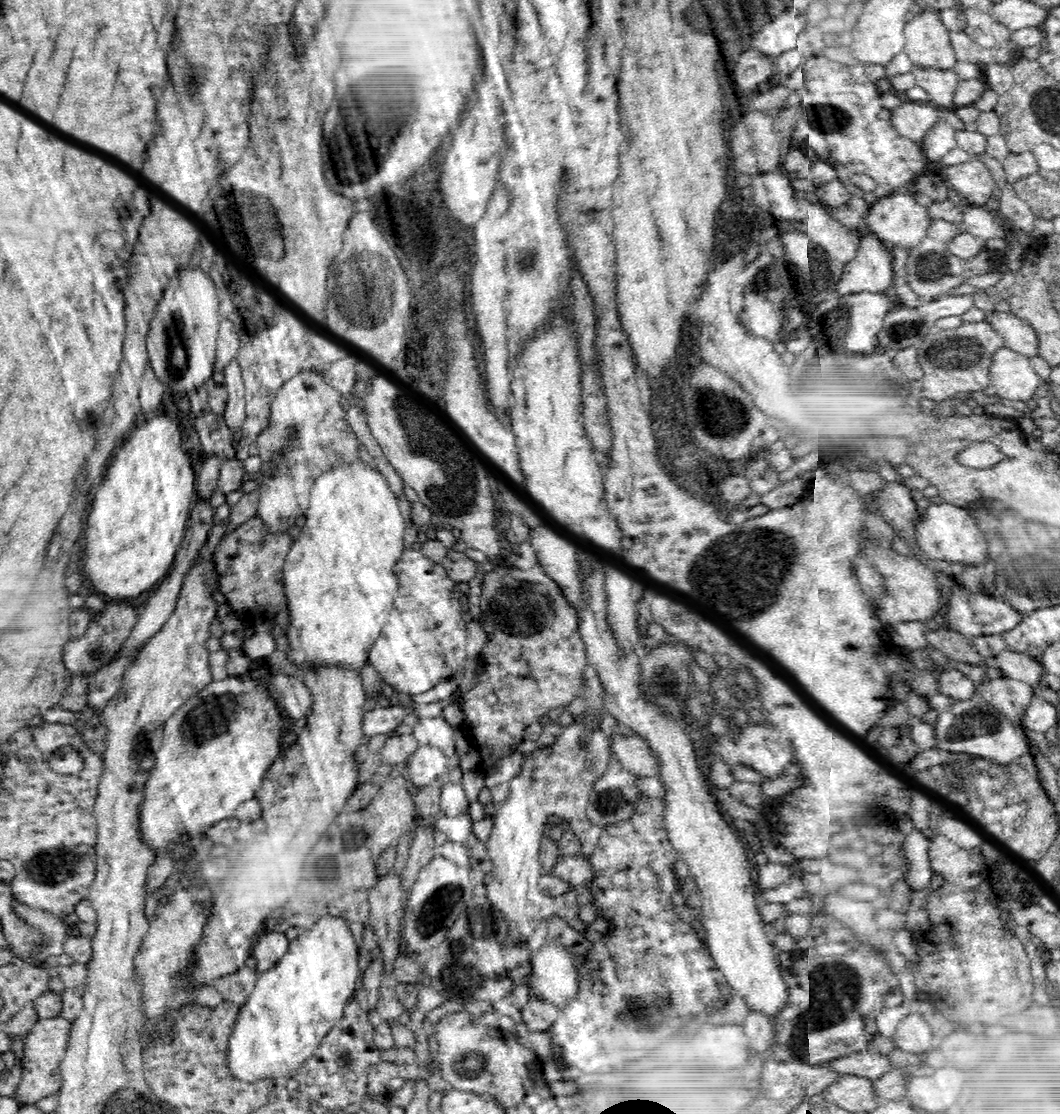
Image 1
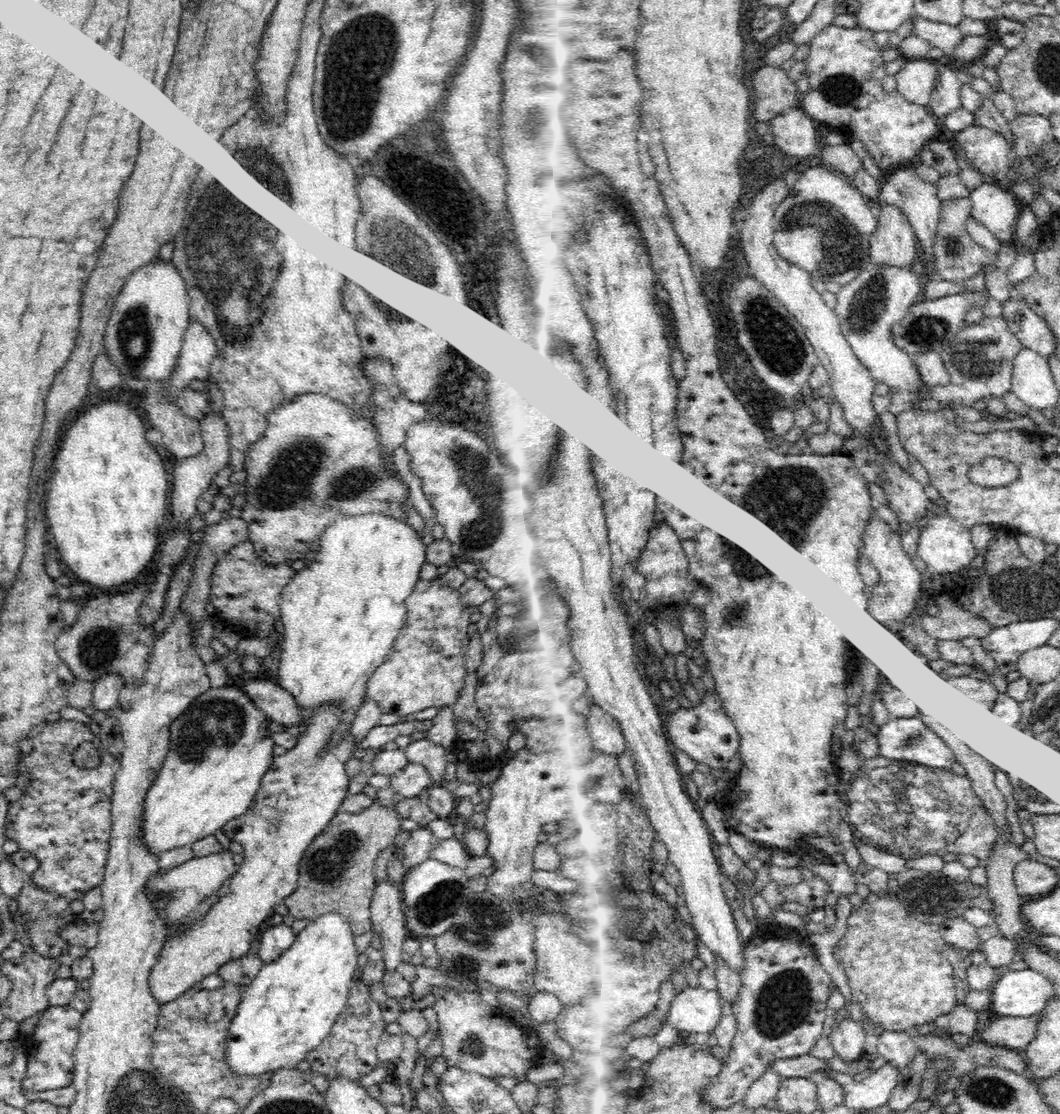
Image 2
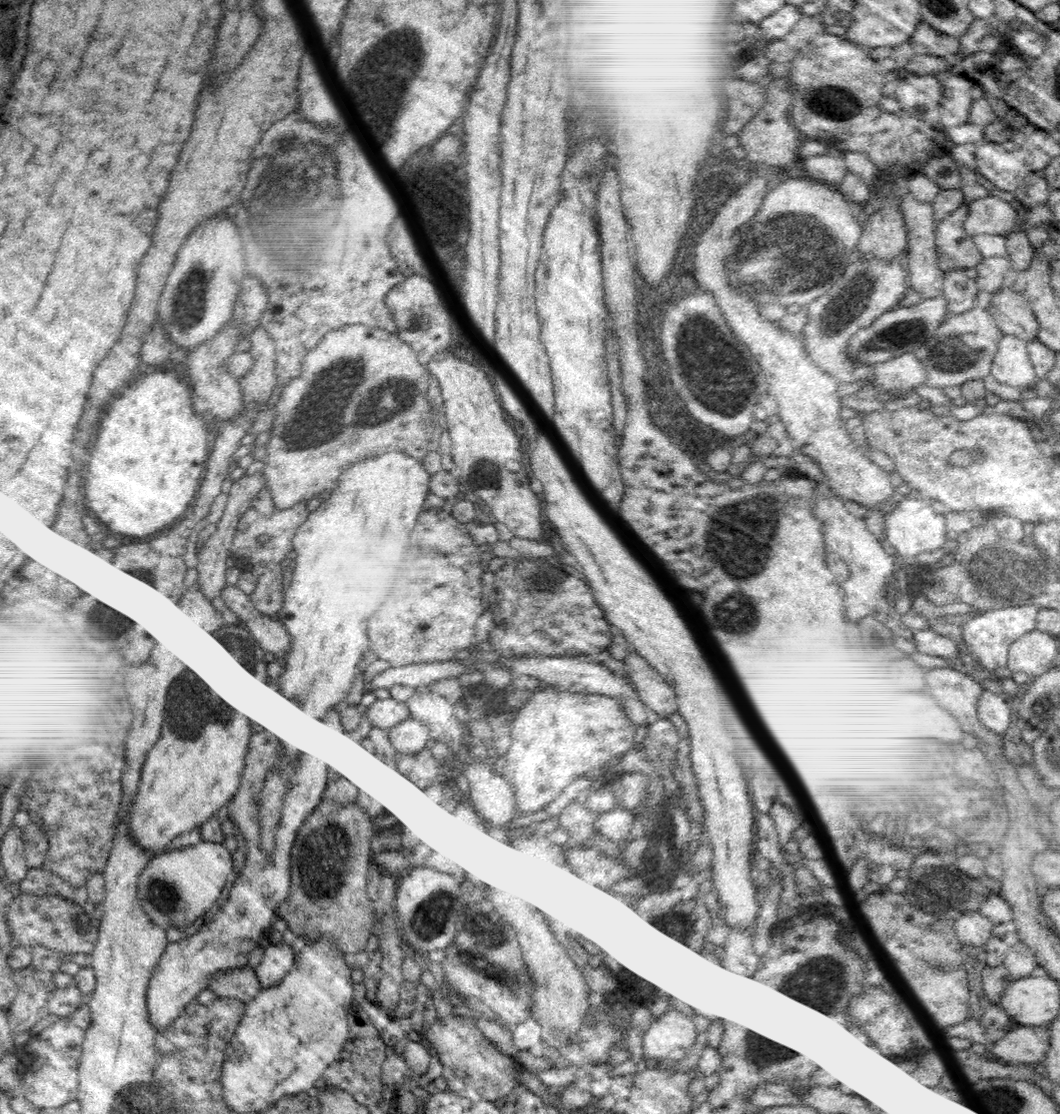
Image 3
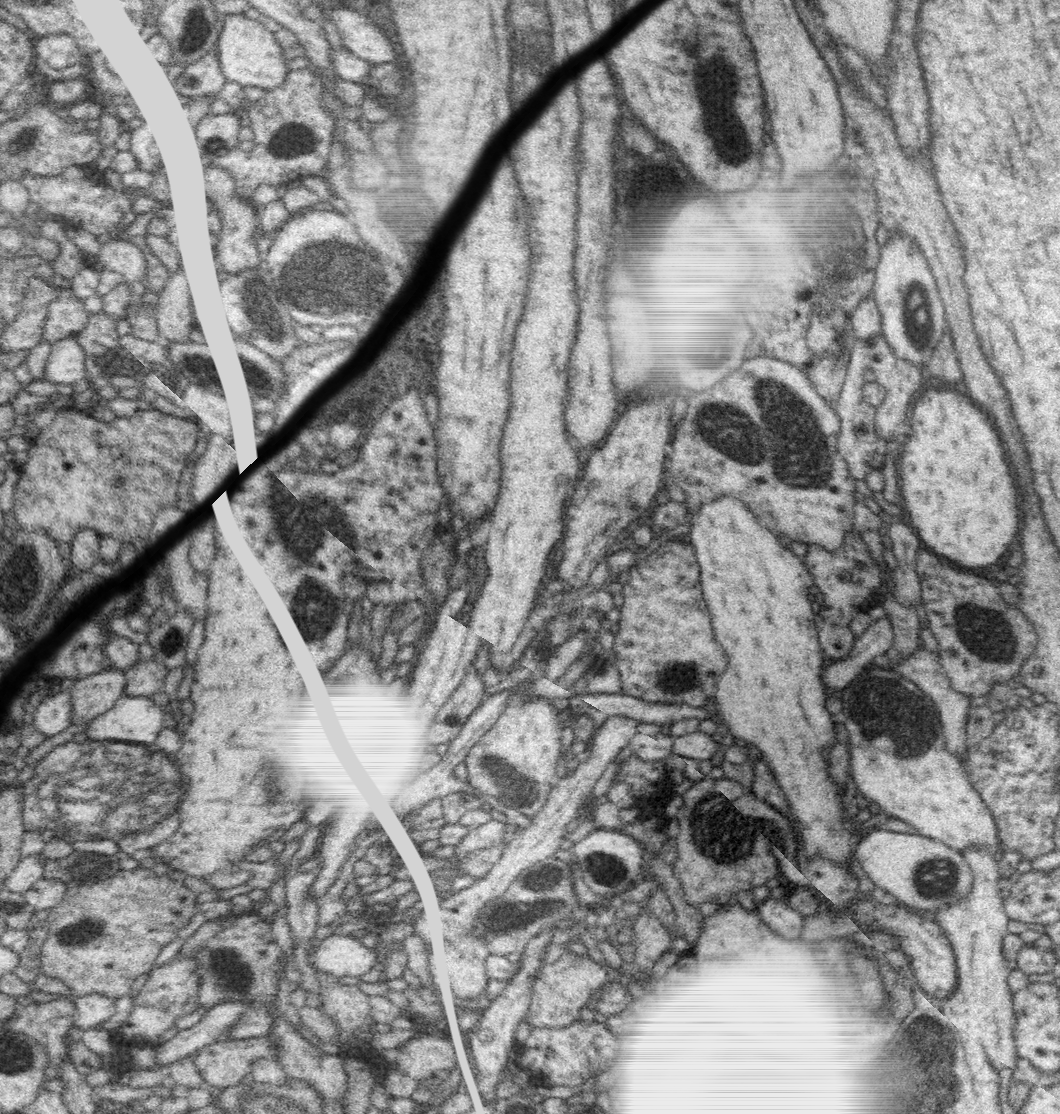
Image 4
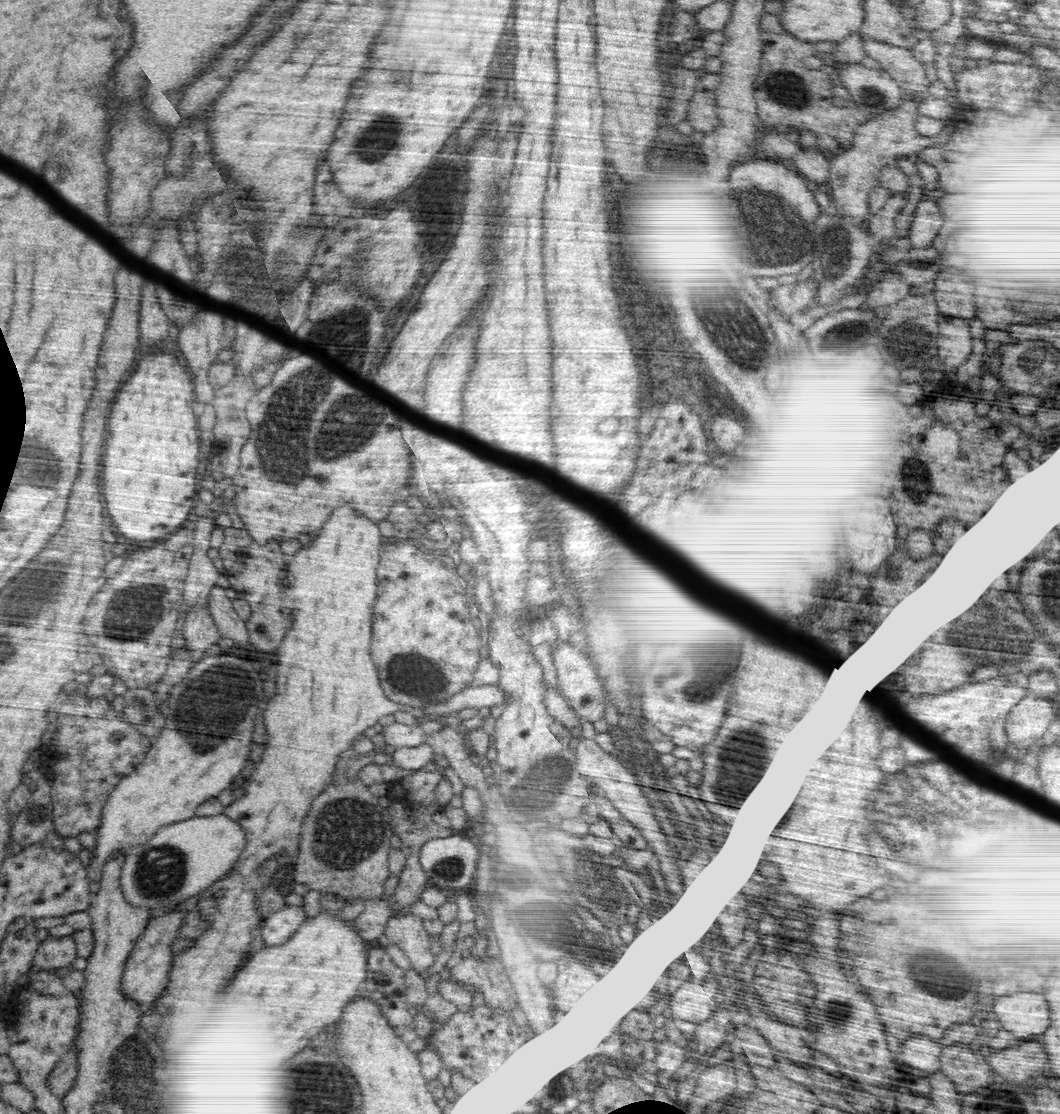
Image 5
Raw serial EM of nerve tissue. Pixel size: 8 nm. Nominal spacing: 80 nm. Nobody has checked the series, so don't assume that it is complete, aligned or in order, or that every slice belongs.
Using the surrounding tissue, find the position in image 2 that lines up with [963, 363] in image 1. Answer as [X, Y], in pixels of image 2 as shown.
[990, 371]

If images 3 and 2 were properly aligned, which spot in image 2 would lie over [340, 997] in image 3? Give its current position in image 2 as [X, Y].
[338, 972]

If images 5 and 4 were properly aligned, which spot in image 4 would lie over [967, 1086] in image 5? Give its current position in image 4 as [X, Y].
[48, 1030]

